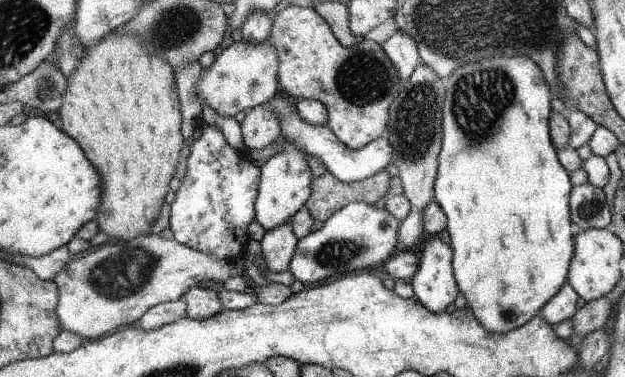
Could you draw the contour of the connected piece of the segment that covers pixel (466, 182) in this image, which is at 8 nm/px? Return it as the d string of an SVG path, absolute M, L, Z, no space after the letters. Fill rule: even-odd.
M491 56L491 60L483 60L479 64L461 64L445 81L445 102L442 104L442 147L439 153L439 166L434 184L434 200L439 203L447 217L447 232L453 250L452 266L455 269L456 282L461 294L467 300L466 306L481 322L481 326L493 334L505 334L513 328L519 328L533 319L560 292L567 282L567 268L572 262L573 240L576 236L575 225L571 216L571 181L569 173L559 162L556 147L552 143L549 116L553 116L556 97L545 82L543 70L529 56ZM477 126L483 132L483 144L487 148L477 148Z

